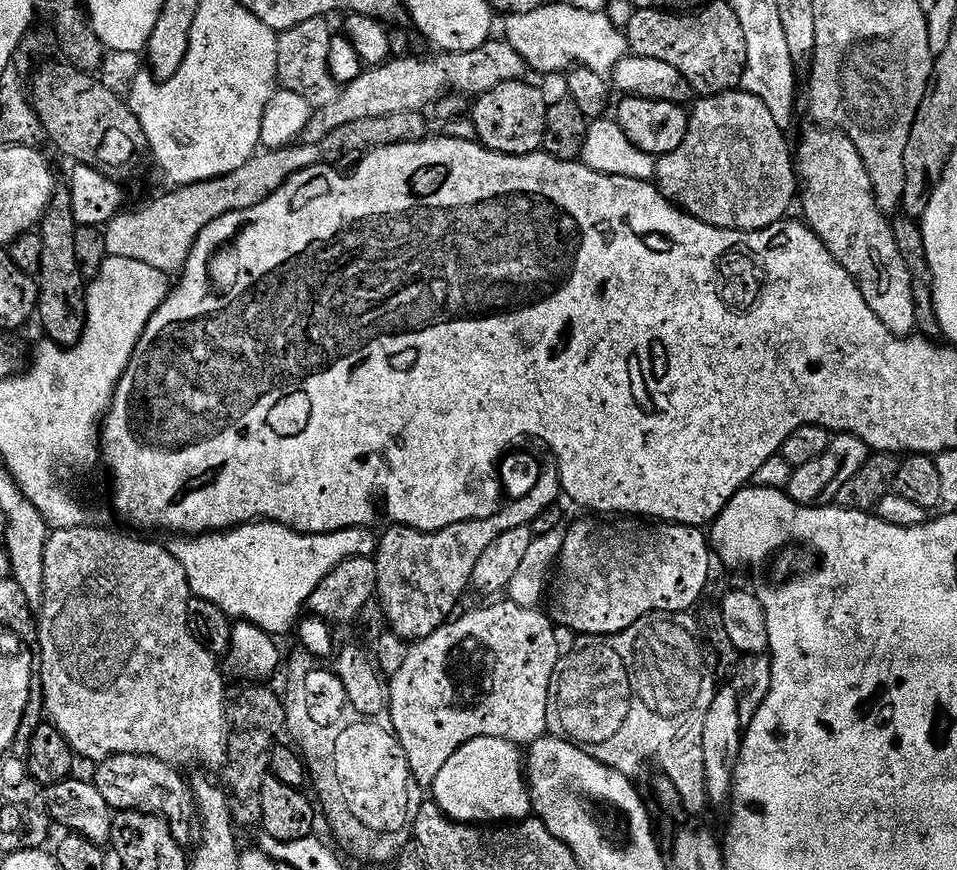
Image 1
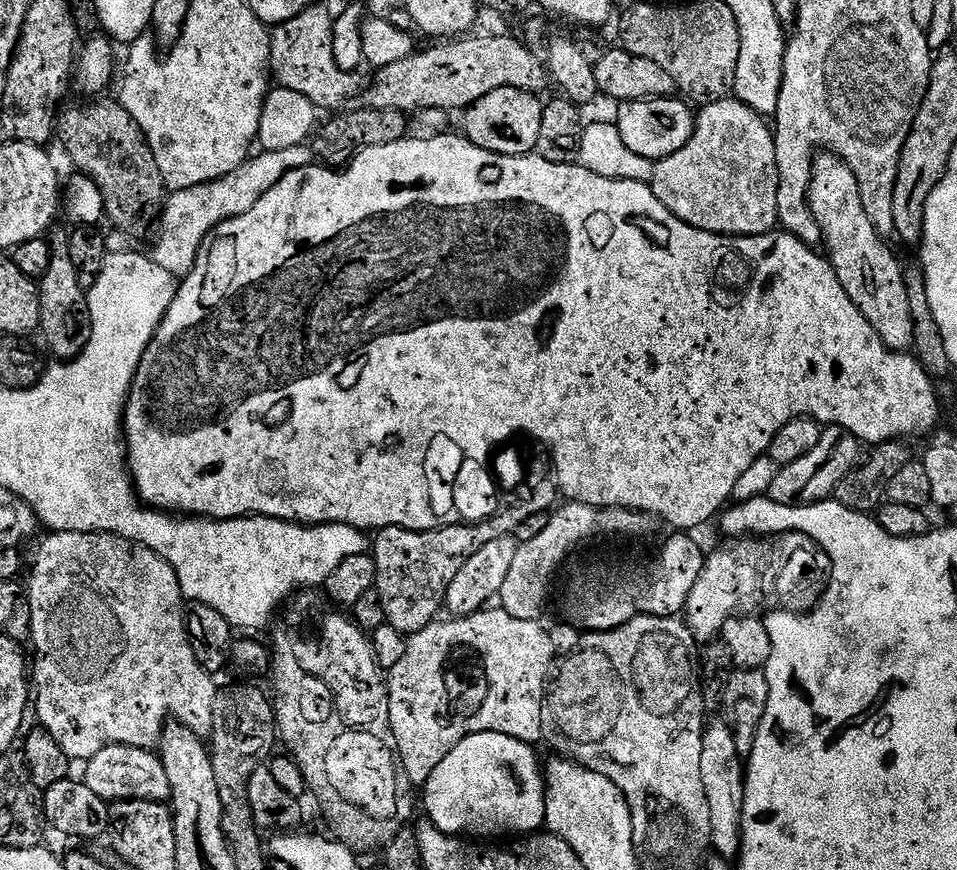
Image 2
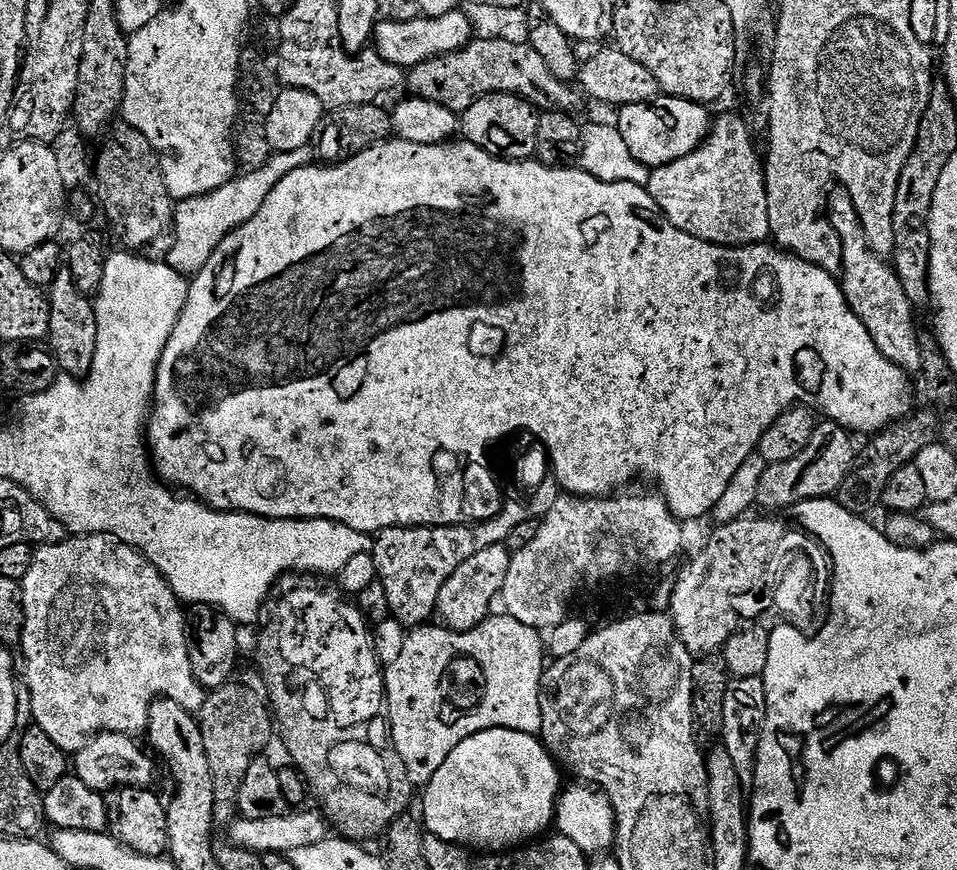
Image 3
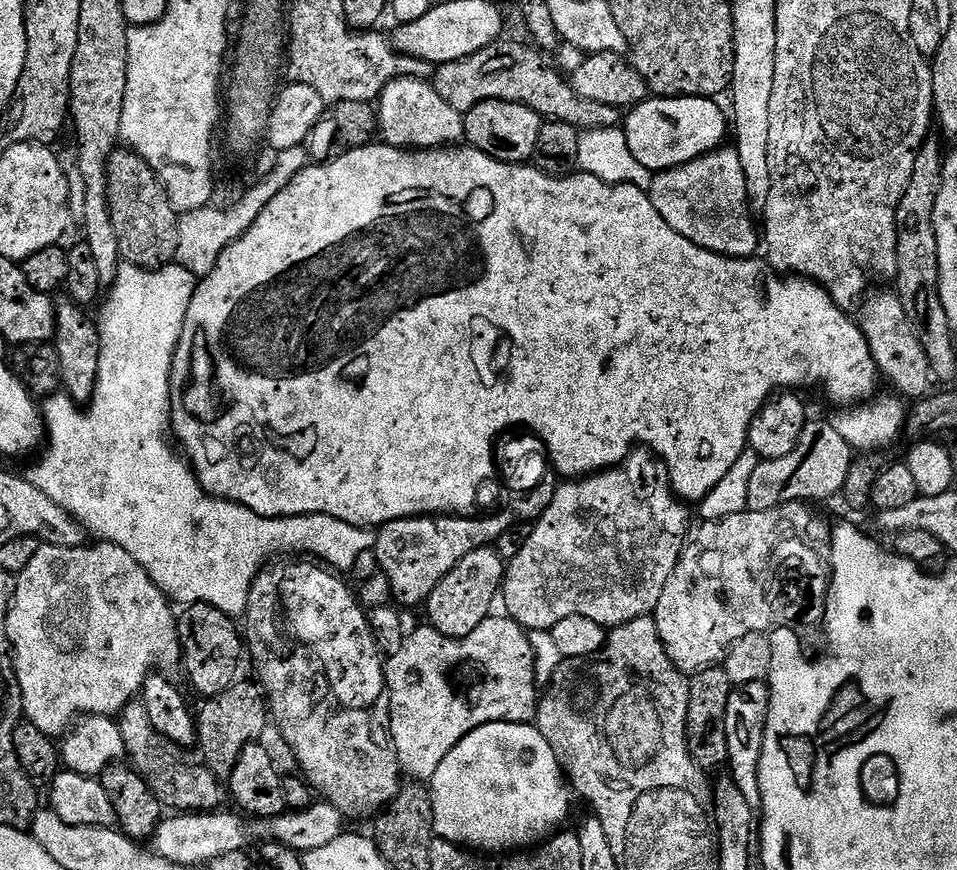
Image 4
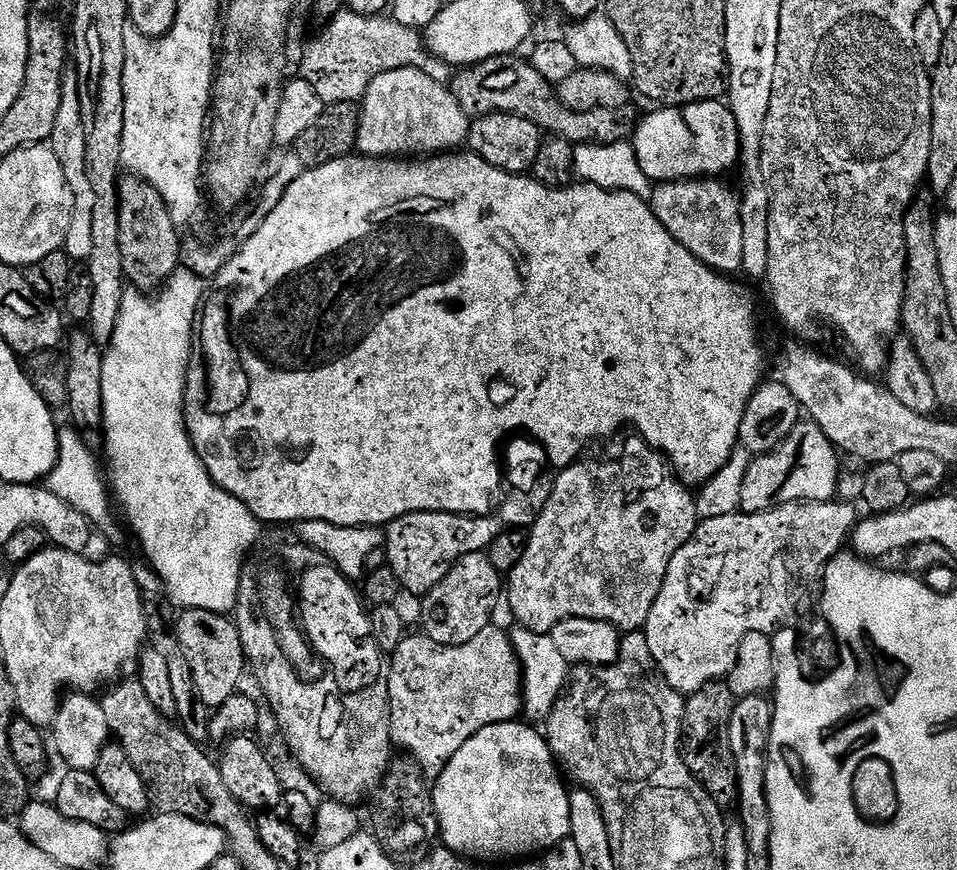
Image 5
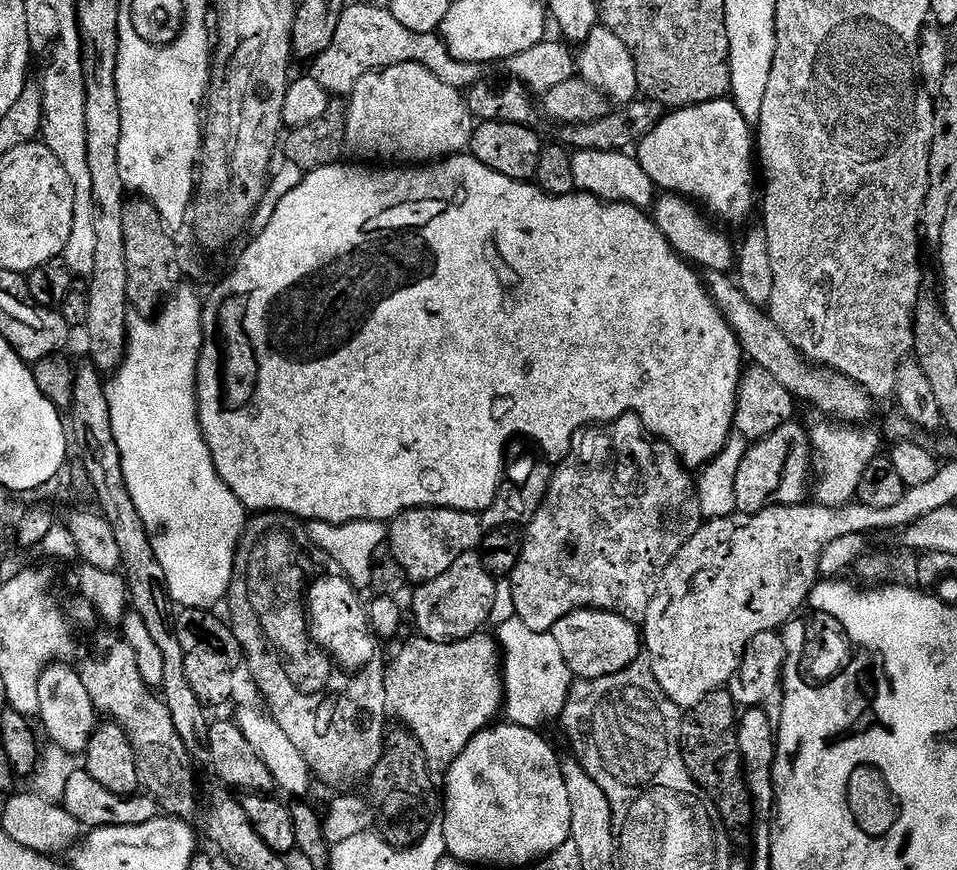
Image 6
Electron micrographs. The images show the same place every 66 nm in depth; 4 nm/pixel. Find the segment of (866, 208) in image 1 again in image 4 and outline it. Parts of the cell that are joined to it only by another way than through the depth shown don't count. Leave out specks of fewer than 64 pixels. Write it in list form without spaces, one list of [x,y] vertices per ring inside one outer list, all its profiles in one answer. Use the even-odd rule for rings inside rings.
[[[892,290],[874,292],[863,301],[864,320],[862,319],[862,327],[864,336],[868,339],[872,357],[883,379],[887,383],[889,380],[897,388],[895,391],[908,402],[923,400],[933,395],[934,377],[930,358],[926,358],[926,350],[922,350],[922,342],[918,338],[916,327],[910,322],[906,310],[902,310],[899,296]]]

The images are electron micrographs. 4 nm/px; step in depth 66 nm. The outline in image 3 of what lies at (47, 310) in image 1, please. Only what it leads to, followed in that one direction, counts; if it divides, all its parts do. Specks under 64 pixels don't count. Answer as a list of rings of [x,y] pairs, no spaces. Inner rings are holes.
[[[61,270],[54,278],[51,286],[46,289],[48,297],[48,309],[50,310],[50,330],[46,337],[47,347],[56,359],[56,367],[61,373],[68,376],[83,378],[88,375],[90,366],[94,360],[94,350],[98,346],[98,322],[96,321],[96,309],[93,301],[78,286],[74,286],[74,278],[67,272]]]

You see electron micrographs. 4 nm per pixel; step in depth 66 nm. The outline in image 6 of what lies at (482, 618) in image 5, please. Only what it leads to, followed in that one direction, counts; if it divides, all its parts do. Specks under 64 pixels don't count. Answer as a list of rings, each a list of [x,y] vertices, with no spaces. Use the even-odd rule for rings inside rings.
[[[464,552],[462,554],[462,558],[458,558],[458,562],[454,562],[454,566],[450,566],[450,570],[446,570],[446,574],[442,574],[438,578],[434,578],[430,582],[426,582],[425,584],[419,585],[415,589],[416,593],[412,596],[412,612],[410,608],[410,616],[416,619],[416,628],[421,637],[425,640],[433,640],[434,642],[438,642],[439,644],[450,644],[453,640],[464,640],[468,636],[475,636],[477,633],[481,631],[480,628],[484,623],[488,620],[488,615],[492,612],[492,607],[496,604],[496,584],[498,584],[497,577],[491,576],[489,572],[486,570],[486,566],[482,566],[482,558],[476,552]]]

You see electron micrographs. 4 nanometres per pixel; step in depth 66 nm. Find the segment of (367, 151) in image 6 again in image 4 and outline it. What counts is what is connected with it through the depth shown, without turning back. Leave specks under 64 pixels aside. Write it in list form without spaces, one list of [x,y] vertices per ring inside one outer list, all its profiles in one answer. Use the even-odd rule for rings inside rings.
[[[400,78],[386,85],[376,108],[376,123],[379,139],[392,148],[427,150],[429,148],[456,146],[464,140],[463,115],[458,110],[454,110],[454,106],[450,106],[450,102],[443,100],[442,94],[438,94],[435,86],[426,80]]]

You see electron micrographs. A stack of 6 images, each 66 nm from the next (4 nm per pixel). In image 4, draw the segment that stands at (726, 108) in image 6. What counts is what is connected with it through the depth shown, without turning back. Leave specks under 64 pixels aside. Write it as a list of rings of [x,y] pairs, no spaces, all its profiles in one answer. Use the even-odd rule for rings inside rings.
[[[665,96],[637,104],[622,124],[626,142],[630,142],[630,154],[655,174],[716,151],[725,143],[724,135],[730,132],[729,117],[716,104],[719,103],[707,96]]]

